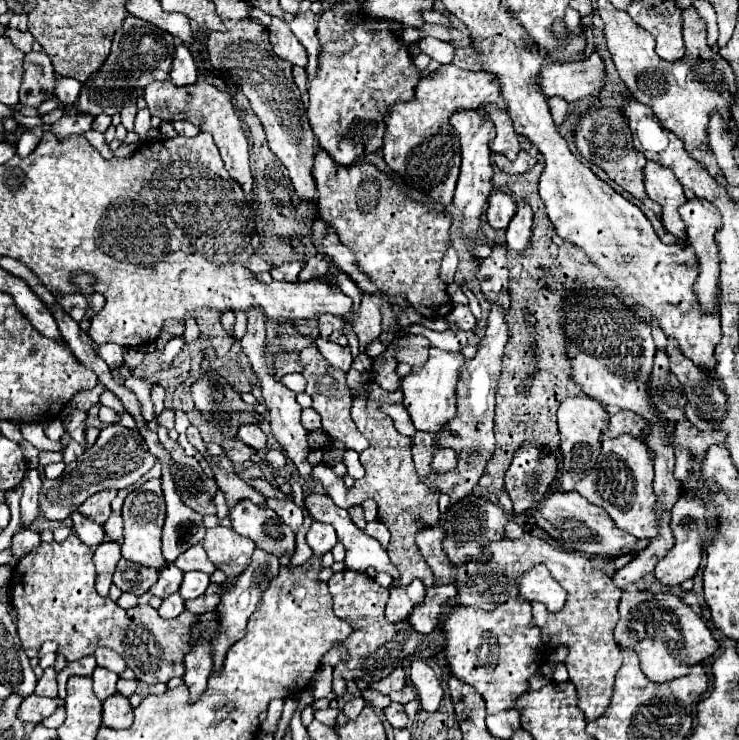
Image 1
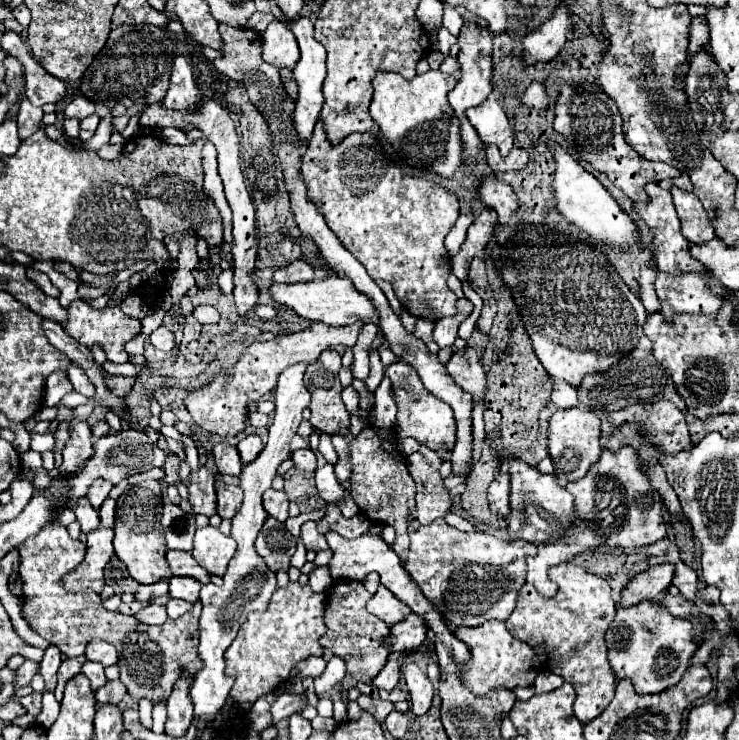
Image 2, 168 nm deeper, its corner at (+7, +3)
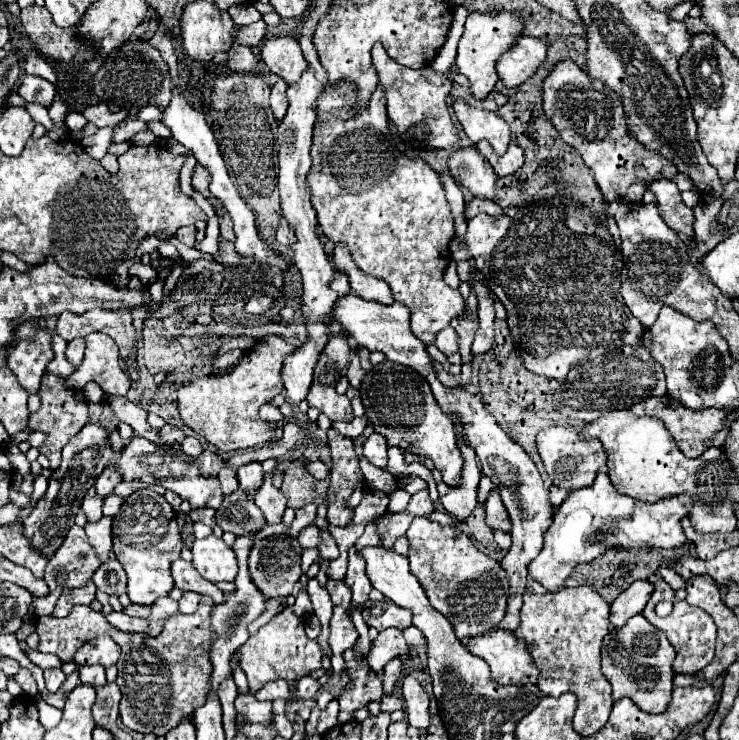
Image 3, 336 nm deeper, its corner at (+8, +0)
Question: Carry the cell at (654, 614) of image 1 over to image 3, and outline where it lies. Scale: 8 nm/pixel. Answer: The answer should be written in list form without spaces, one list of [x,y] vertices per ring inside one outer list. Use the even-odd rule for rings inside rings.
[[[641,614],[633,616],[623,628],[611,630],[601,648],[601,672],[613,686],[613,702],[631,698],[645,712],[665,712],[673,692],[673,658],[675,650],[667,636]]]

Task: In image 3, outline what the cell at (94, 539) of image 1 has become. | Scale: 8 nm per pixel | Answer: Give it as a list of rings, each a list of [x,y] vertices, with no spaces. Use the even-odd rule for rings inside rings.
[[[89,488],[89,492],[83,498],[83,504],[81,504],[81,510],[87,514],[89,522],[97,522],[103,516],[101,514],[101,504],[103,504],[103,498],[97,496],[95,488]]]

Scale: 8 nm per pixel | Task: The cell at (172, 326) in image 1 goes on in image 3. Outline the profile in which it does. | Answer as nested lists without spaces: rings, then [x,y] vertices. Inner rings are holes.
[[[191,224],[191,226],[183,226],[183,228],[179,228],[177,232],[175,232],[175,236],[183,242],[183,244],[187,244],[187,246],[193,246],[195,244],[195,226]]]

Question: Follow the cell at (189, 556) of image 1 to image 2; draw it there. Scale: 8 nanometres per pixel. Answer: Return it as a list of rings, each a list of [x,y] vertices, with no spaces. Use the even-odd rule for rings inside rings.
[[[168,551],[166,559],[168,559],[172,575],[194,577],[200,583],[210,581],[210,573],[206,573],[206,569],[202,569],[202,565],[198,565],[198,561],[192,557],[192,553],[188,553],[188,551]]]

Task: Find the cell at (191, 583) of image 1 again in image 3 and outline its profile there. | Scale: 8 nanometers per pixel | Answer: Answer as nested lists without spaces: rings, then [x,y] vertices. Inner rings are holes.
[[[183,592],[181,600],[179,600],[179,612],[181,614],[193,614],[197,610],[197,604],[199,604],[199,594]]]

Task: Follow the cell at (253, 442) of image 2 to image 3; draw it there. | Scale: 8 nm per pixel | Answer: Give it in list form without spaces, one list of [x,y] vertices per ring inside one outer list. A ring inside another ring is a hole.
[[[259,462],[243,464],[243,466],[237,470],[237,480],[239,480],[239,486],[241,486],[247,494],[259,490],[261,484],[263,484],[263,470],[261,470],[261,464],[259,464]]]

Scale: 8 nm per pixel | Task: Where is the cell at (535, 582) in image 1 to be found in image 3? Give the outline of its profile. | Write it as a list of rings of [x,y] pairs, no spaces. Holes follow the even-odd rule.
[[[599,474],[587,488],[575,490],[555,512],[553,524],[545,532],[541,554],[529,564],[529,574],[555,592],[563,586],[567,576],[577,564],[591,562],[605,554],[609,548],[677,548],[687,542],[681,520],[693,508],[691,496],[677,496],[659,500],[655,504],[633,500],[617,492],[607,474]]]

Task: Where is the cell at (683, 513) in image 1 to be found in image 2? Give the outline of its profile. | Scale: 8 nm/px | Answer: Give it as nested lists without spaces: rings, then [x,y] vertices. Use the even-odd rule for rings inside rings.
[[[672,563],[654,565],[654,567],[646,569],[644,573],[636,575],[632,579],[632,583],[628,583],[628,587],[620,595],[622,597],[620,603],[630,607],[630,605],[636,605],[644,599],[656,599],[660,595],[660,591],[668,589],[668,585],[672,583],[672,577],[674,577]]]

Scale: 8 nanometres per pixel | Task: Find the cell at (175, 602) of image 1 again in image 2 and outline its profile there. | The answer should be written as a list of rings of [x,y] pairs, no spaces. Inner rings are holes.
[[[148,605],[140,613],[136,613],[136,617],[138,617],[138,621],[148,623],[148,625],[162,625],[168,619],[164,605]]]

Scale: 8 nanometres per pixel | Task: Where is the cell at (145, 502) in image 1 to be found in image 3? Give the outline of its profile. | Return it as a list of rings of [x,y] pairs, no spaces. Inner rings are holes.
[[[149,488],[125,498],[119,514],[113,518],[113,552],[127,572],[127,596],[133,604],[149,606],[173,590],[171,562],[181,558],[181,536],[175,512],[165,498]]]

